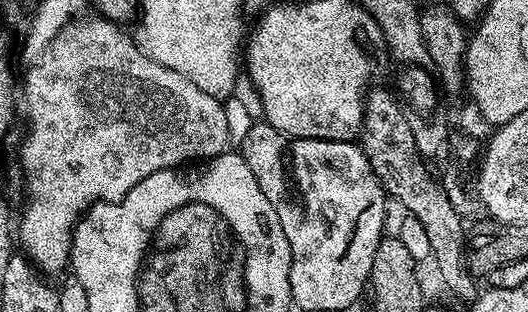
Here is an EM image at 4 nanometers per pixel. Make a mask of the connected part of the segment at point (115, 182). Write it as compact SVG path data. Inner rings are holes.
M100 16L88 17L81 17L79 20L69 22L67 26L63 26L58 32L58 36L54 36L52 43L44 49L43 56L27 67L28 76L22 80L22 110L24 106L25 112L28 113L28 135L25 136L24 143L20 146L20 166L24 169L24 186L28 189L28 203L25 204L24 215L20 218L18 246L36 265L37 270L45 276L53 276L52 274L58 273L59 270L67 271L69 269L72 256L72 232L89 206L96 202L117 202L122 196L126 196L126 192L130 192L130 188L134 188L134 184L142 184L142 180L146 180L146 176L150 176L154 172L174 170L185 164L195 163L192 162L195 158L211 160L225 153L230 146L224 102L221 99L206 96L206 92L202 92L202 88L190 84L190 80L186 80L186 76L182 76L170 68L162 68L162 64L150 60L137 48L135 41L129 35L127 38L120 31L123 29L119 25Z

